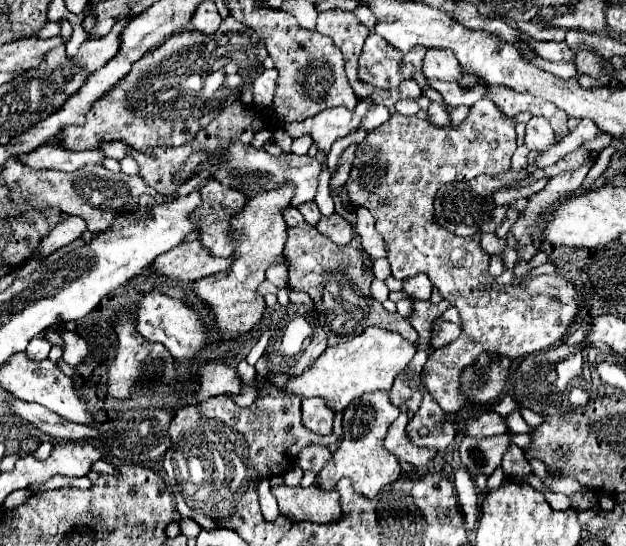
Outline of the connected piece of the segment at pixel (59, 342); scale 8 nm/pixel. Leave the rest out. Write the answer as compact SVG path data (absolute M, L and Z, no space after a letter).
M58 322L56 326L50 326L50 330L46 330L42 336L44 336L44 340L48 340L52 346L64 346L64 340L62 340L62 336L60 336L60 326L62 326L62 322Z

